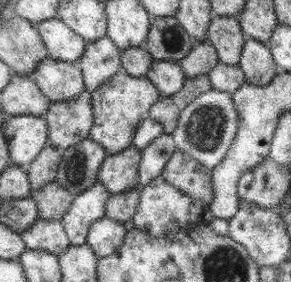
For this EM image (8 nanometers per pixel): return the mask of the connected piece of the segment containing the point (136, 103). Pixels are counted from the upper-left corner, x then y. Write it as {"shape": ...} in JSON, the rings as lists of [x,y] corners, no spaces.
{"shape":[[[104,36],[96,41],[87,41],[86,51],[77,62],[84,72],[86,90],[92,93],[93,123],[90,138],[108,150],[117,154],[133,146],[140,124],[150,117],[151,109],[162,95],[160,90],[146,76],[135,77],[123,70],[123,51]]]}

